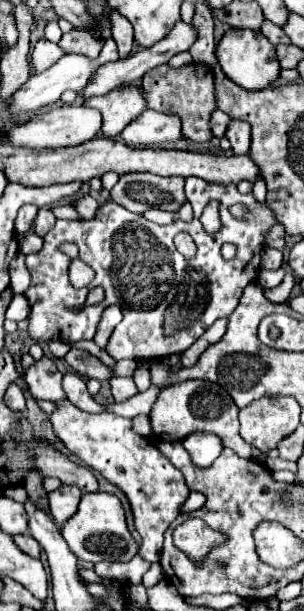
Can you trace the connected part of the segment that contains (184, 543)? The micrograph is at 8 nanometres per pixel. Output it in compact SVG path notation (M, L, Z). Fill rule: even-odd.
M189 517L185 523L181 523L173 533L175 545L181 547L187 555L193 559L201 559L207 555L207 551L223 541L223 535L217 531L211 531L201 519Z

